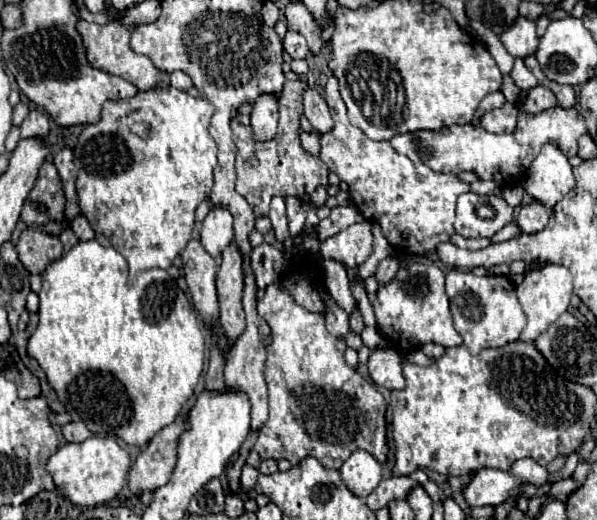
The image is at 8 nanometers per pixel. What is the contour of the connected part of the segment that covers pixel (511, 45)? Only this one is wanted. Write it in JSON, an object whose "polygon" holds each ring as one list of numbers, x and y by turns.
{"polygon":[[517,17,515,25,509,27,505,33,501,33,499,39,511,57,525,59,535,53,537,43,539,43,539,37,535,33,535,21]]}

